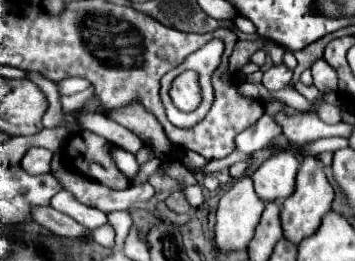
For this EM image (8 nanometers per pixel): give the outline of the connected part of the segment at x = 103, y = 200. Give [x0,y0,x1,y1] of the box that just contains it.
[54,170,154,212]

